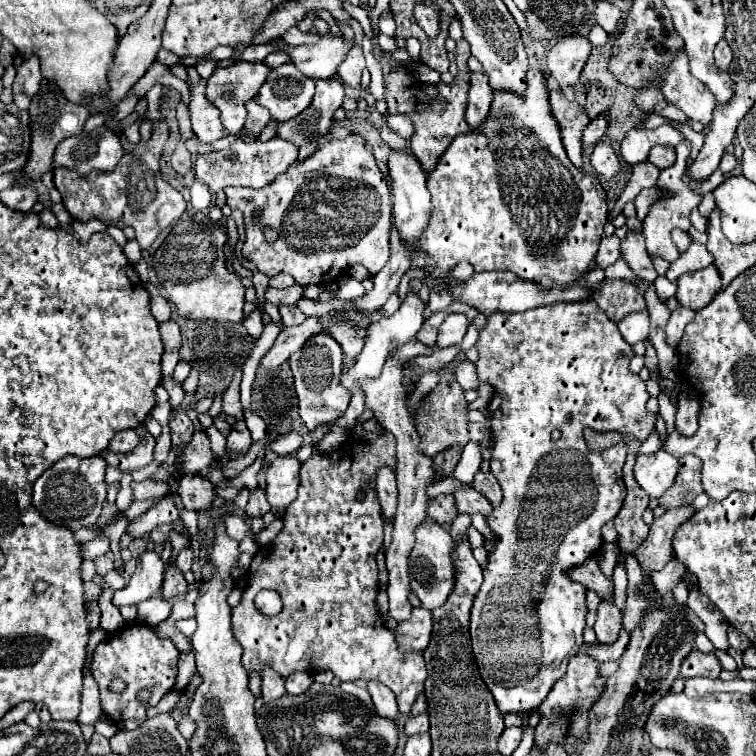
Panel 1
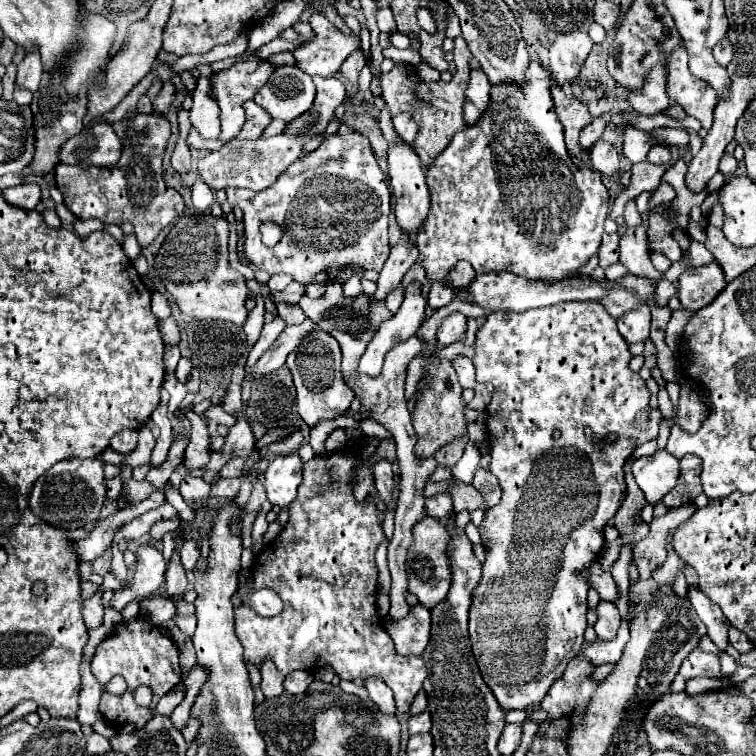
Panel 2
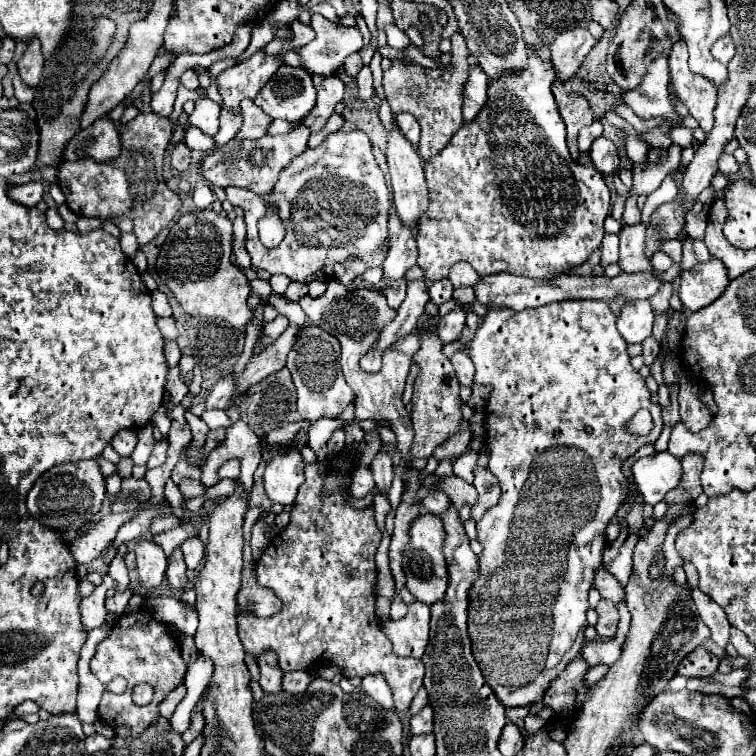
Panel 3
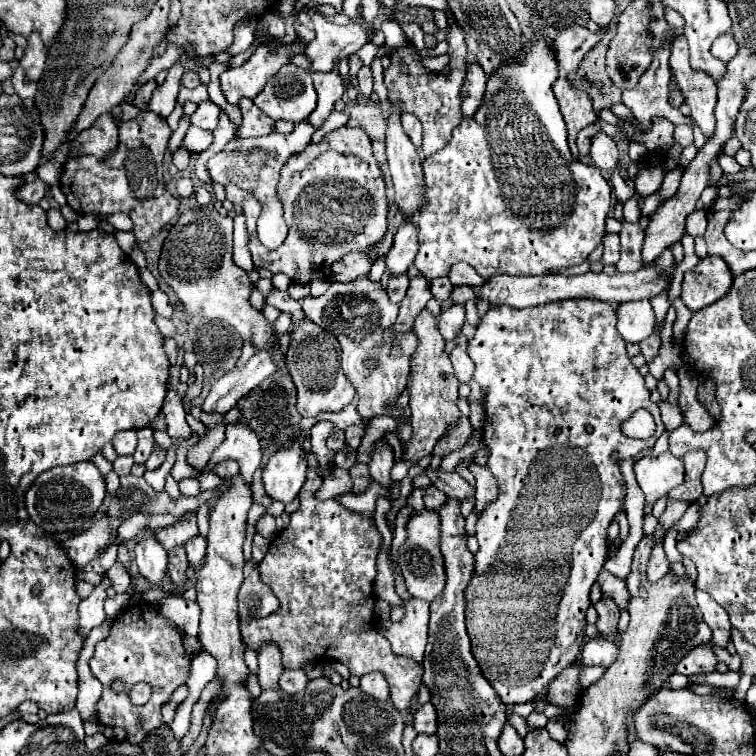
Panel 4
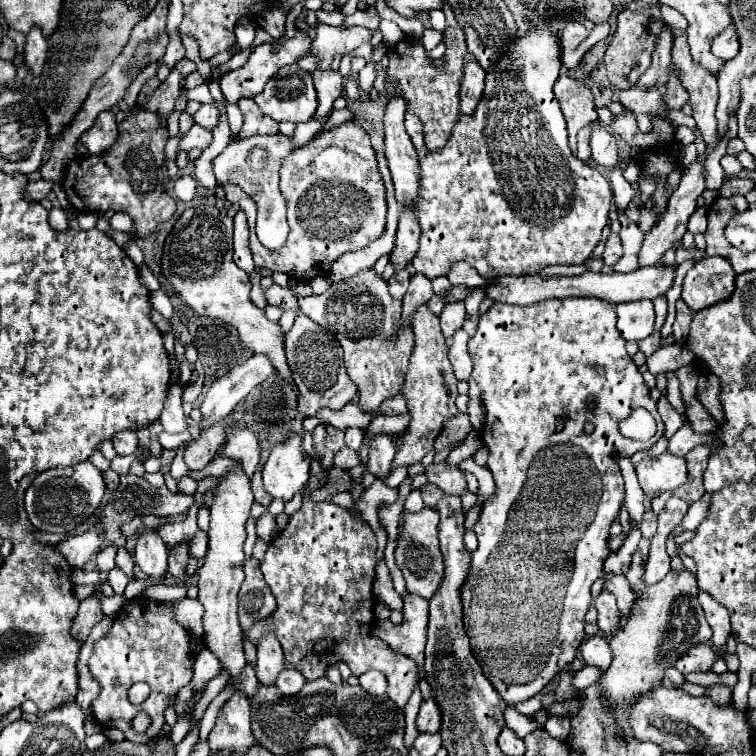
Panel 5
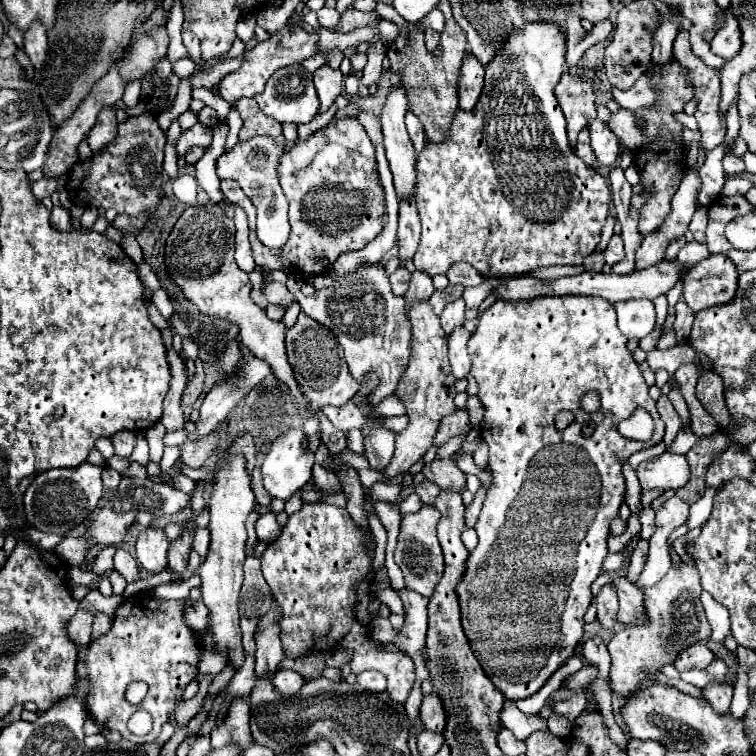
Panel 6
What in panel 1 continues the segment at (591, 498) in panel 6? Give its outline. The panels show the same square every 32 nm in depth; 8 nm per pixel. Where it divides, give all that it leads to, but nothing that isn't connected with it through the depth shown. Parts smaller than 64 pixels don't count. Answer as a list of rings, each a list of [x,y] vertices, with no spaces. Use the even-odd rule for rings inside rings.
[[[594,300],[560,302],[560,304],[520,312],[520,314],[494,312],[492,316],[488,316],[486,326],[478,334],[476,350],[478,350],[478,360],[476,360],[478,380],[490,382],[494,386],[494,396],[492,396],[492,402],[488,404],[490,430],[492,430],[490,472],[496,476],[504,498],[496,508],[492,508],[492,514],[486,518],[486,524],[488,524],[492,538],[494,538],[494,546],[492,546],[492,550],[488,554],[488,562],[484,566],[484,582],[482,582],[480,590],[476,592],[476,598],[474,598],[474,604],[472,604],[472,610],[470,610],[470,640],[472,640],[472,652],[476,656],[480,676],[486,682],[486,686],[490,688],[500,712],[502,714],[506,714],[506,712],[530,712],[544,702],[544,696],[548,694],[552,684],[560,676],[564,676],[564,668],[566,668],[568,658],[574,650],[574,644],[576,644],[576,652],[584,644],[582,632],[586,628],[586,612],[588,612],[588,608],[586,608],[586,586],[582,586],[580,582],[574,582],[568,576],[568,570],[582,566],[588,558],[598,554],[598,550],[602,546],[600,530],[606,522],[610,522],[618,514],[618,510],[622,508],[622,502],[626,498],[626,486],[624,486],[624,480],[622,480],[622,466],[624,466],[624,460],[626,460],[626,454],[628,454],[626,442],[622,440],[622,442],[618,442],[618,444],[614,444],[614,446],[610,446],[602,452],[592,452],[584,442],[582,426],[588,426],[596,432],[630,434],[630,436],[636,436],[640,442],[644,442],[656,430],[656,418],[658,416],[652,414],[652,412],[646,412],[646,402],[650,398],[650,394],[646,392],[646,384],[640,380],[638,374],[632,374],[628,370],[628,362],[634,356],[630,346],[626,344],[626,340],[618,332],[618,326],[606,316],[606,312],[598,304],[594,304]],[[554,430],[558,430],[562,434],[558,440],[552,440]]]

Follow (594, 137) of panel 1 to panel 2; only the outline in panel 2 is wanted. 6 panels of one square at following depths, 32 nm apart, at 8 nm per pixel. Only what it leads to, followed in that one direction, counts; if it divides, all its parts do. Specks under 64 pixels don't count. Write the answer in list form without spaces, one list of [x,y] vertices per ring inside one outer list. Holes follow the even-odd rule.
[[[604,118],[592,120],[592,124],[588,124],[588,126],[580,132],[580,148],[582,148],[582,150],[588,150],[596,140],[600,140],[600,136],[602,136],[602,132],[604,132],[604,126],[606,126]]]

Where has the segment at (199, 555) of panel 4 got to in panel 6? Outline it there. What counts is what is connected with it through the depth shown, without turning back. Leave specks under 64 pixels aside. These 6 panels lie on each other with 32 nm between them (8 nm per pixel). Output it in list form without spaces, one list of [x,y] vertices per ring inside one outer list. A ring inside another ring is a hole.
[[[198,528],[196,534],[194,534],[194,550],[200,556],[206,556],[208,544],[210,544],[210,532],[208,532],[208,528]]]

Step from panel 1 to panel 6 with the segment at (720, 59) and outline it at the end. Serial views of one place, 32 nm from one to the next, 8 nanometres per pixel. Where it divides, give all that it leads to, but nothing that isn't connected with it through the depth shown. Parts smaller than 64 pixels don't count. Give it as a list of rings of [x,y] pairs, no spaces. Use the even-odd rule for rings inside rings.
[[[726,10],[726,22],[718,30],[718,34],[710,42],[710,46],[712,46],[712,52],[722,56],[724,60],[730,60],[732,56],[736,56],[740,52],[740,48],[742,48],[742,36],[740,36],[738,20],[732,14],[732,10]]]

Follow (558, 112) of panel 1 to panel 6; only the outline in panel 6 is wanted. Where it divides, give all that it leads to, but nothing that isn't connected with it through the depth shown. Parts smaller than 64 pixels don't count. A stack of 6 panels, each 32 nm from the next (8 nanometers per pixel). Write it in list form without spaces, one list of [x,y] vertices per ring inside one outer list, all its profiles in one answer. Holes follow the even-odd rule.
[[[564,72],[560,84],[556,86],[556,98],[568,122],[568,140],[570,146],[574,148],[578,132],[586,126],[586,118],[596,116],[596,106],[594,106],[596,96],[592,92],[590,82],[582,80],[580,76]]]

